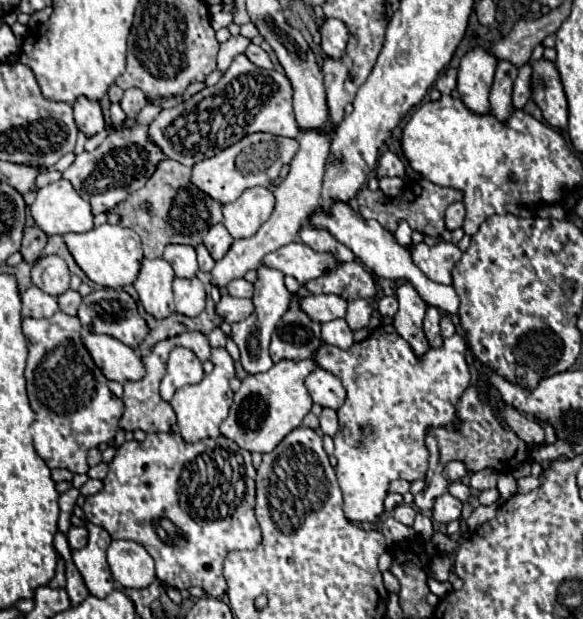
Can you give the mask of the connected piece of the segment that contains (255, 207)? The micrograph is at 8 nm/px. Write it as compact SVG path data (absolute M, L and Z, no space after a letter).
M248 188L236 202L224 206L224 226L234 238L248 238L270 218L274 194L268 188Z

